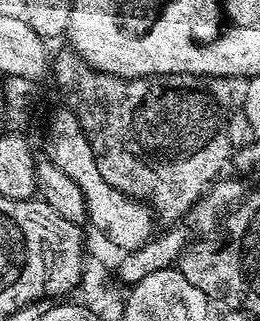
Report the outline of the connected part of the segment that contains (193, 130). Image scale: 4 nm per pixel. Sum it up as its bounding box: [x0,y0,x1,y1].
[51,47,235,223]

